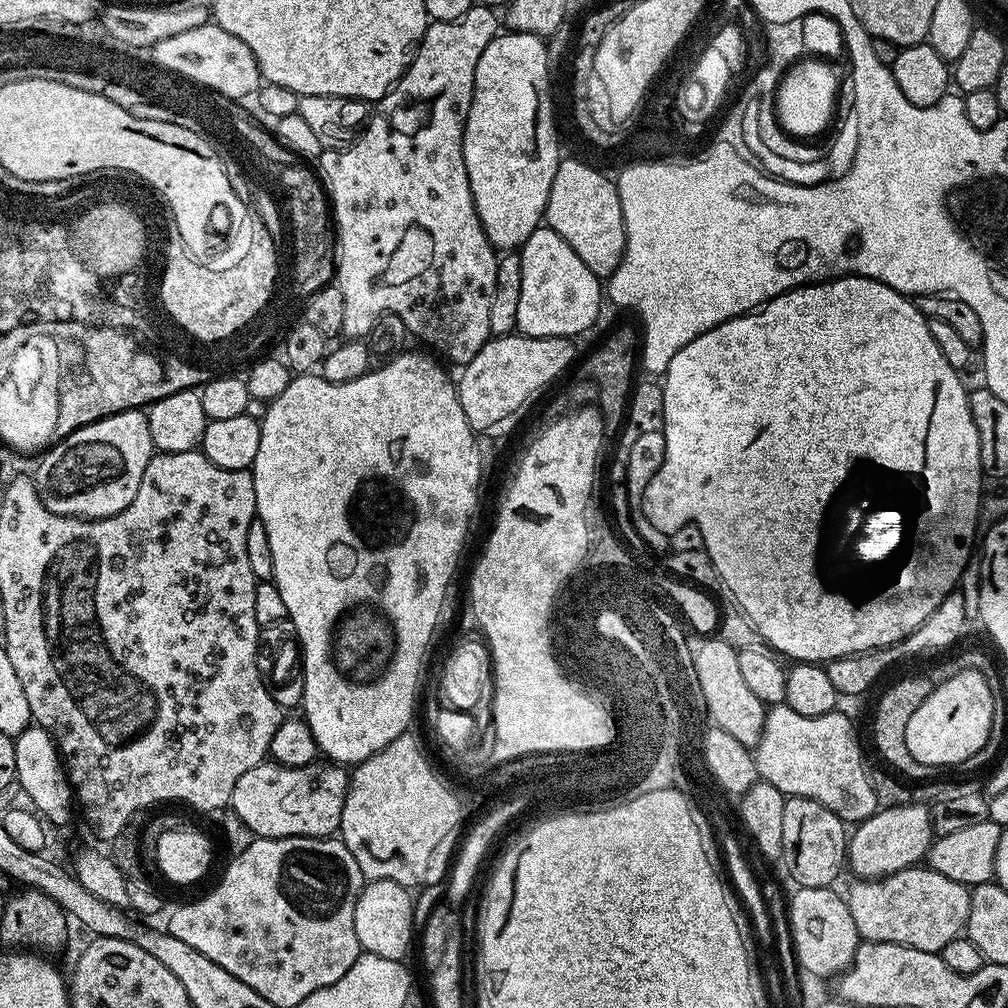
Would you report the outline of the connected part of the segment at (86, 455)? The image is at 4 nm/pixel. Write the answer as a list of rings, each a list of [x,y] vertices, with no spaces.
[[[140,410],[119,412],[74,430],[66,439],[47,449],[39,457],[40,465],[34,471],[36,489],[46,510],[54,514],[77,516],[79,520],[101,520],[126,510],[126,506],[134,502],[134,494],[138,494],[142,474],[146,474],[146,466],[153,455],[147,415]]]

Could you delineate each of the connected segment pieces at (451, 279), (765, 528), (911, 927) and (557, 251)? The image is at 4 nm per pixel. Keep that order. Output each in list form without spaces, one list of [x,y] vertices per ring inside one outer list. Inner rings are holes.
[[[480,2],[473,3],[472,9],[460,20],[438,20],[429,23],[420,40],[420,46],[416,49],[416,55],[408,63],[408,69],[375,105],[368,123],[364,125],[356,141],[348,145],[347,148],[321,151],[318,161],[318,175],[324,186],[324,192],[329,198],[330,211],[334,217],[334,235],[336,237],[334,280],[342,290],[342,302],[346,302],[342,317],[342,333],[345,337],[367,337],[378,317],[387,312],[393,312],[398,314],[398,318],[402,318],[402,322],[408,327],[408,331],[413,337],[417,336],[422,343],[429,344],[433,348],[433,350],[431,349],[433,353],[441,352],[441,354],[436,354],[443,357],[449,365],[463,366],[472,361],[474,354],[478,354],[478,350],[482,350],[484,343],[492,336],[490,302],[494,302],[498,252],[486,238],[484,227],[474,206],[470,178],[466,174],[466,162],[464,161],[464,127],[472,101],[474,70],[478,66],[478,58],[482,58],[482,50],[486,50],[486,46],[490,46],[490,42],[497,34],[495,14]]]
[[[840,276],[836,280],[825,280],[823,284],[806,284],[802,288],[792,288],[768,301],[754,312],[748,312],[744,316],[735,316],[733,320],[727,320],[714,326],[714,330],[706,330],[706,334],[694,338],[694,342],[682,346],[682,350],[678,350],[678,354],[674,354],[674,358],[670,358],[670,366],[662,374],[664,454],[662,454],[659,475],[651,477],[652,492],[644,500],[647,515],[652,519],[655,528],[668,526],[670,522],[672,522],[670,525],[674,526],[696,524],[704,539],[703,551],[712,561],[716,575],[722,584],[732,591],[731,599],[739,604],[741,612],[754,625],[761,641],[773,653],[779,654],[781,657],[789,656],[789,661],[823,665],[834,658],[853,656],[859,652],[873,652],[876,648],[885,648],[896,644],[902,638],[914,634],[914,630],[918,630],[918,626],[922,626],[922,622],[926,622],[926,618],[930,618],[930,614],[934,614],[934,610],[938,610],[942,598],[946,598],[953,592],[959,585],[960,576],[964,573],[965,568],[969,567],[971,560],[968,559],[972,556],[972,543],[975,540],[977,543],[978,540],[976,519],[979,521],[982,516],[982,493],[985,491],[983,488],[986,473],[982,466],[980,447],[978,446],[978,426],[974,426],[974,418],[970,414],[969,389],[964,388],[963,382],[960,381],[961,373],[956,372],[954,366],[950,366],[950,362],[946,362],[942,350],[938,350],[938,342],[934,342],[934,334],[930,334],[928,322],[928,317],[916,309],[915,303],[898,290],[894,290],[874,278]]]
[[[924,866],[883,878],[860,878],[855,882],[857,884],[846,892],[846,899],[861,941],[890,942],[938,954],[946,942],[965,931],[972,897],[969,885],[950,882],[950,878],[942,878],[942,874]],[[908,887],[912,887],[909,892]],[[907,896],[912,903],[913,914],[920,916],[920,920],[907,920],[904,917],[908,908],[900,900]]]
[[[541,226],[518,249],[522,262],[522,294],[518,297],[517,329],[525,336],[576,338],[600,316],[602,280],[553,228]]]

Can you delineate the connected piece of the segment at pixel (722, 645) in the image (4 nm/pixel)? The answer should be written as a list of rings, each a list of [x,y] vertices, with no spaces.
[[[689,635],[688,644],[699,685],[702,686],[705,704],[708,707],[707,719],[715,727],[721,728],[747,746],[755,746],[764,733],[766,706],[746,687],[738,667],[738,652],[730,647],[719,635]]]

